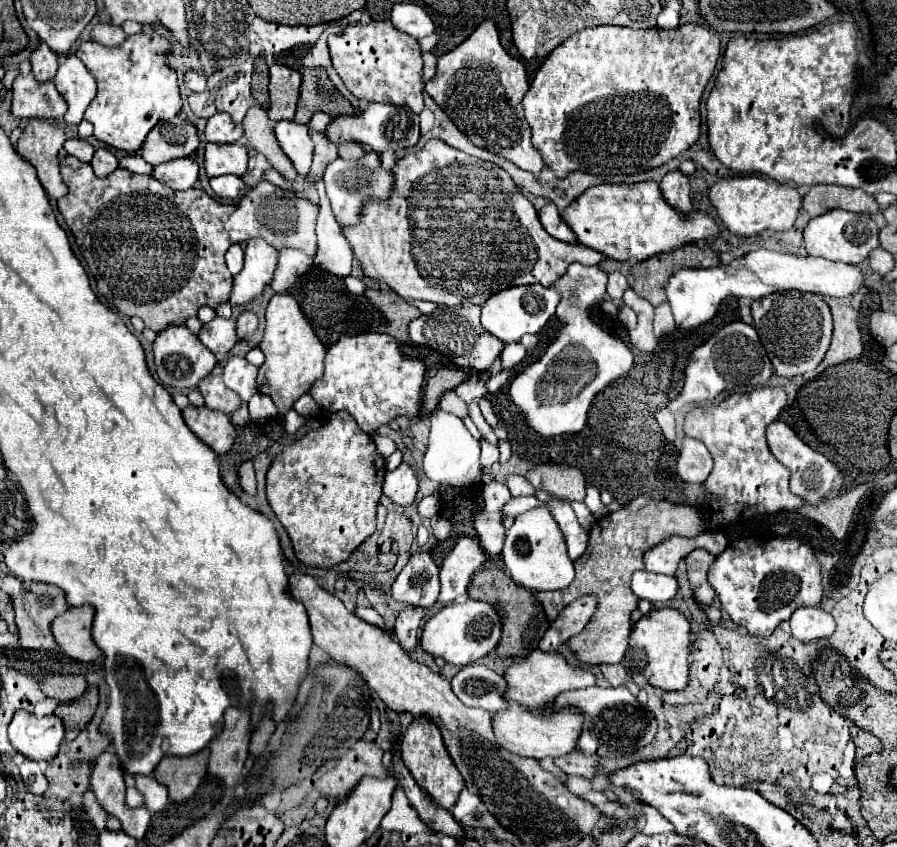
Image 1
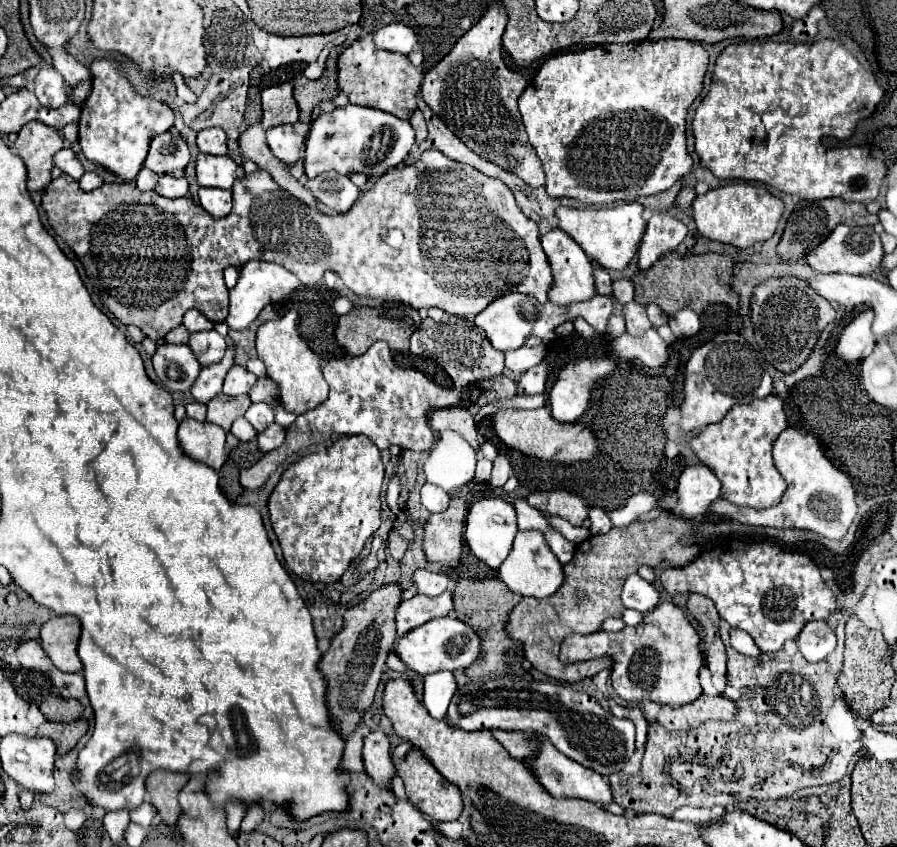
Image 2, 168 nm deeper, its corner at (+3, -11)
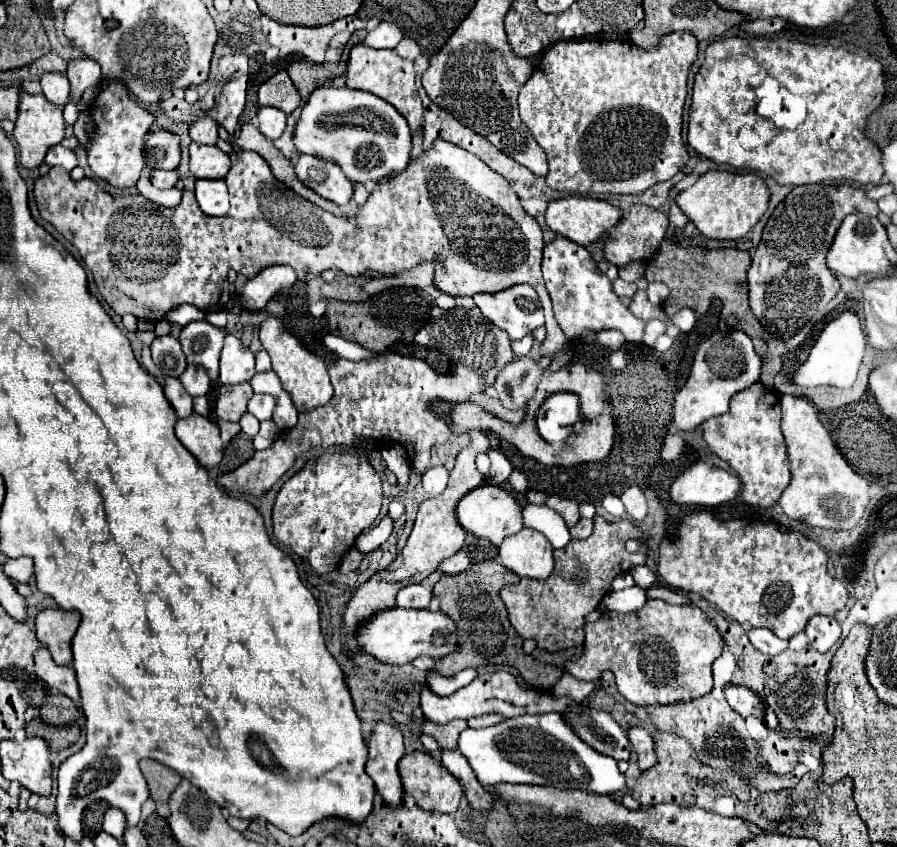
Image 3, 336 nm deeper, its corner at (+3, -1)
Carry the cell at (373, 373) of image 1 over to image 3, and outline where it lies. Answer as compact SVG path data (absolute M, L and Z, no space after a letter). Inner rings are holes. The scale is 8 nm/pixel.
M477 308L443 310L439 318L427 322L415 334L415 342L443 352L455 362L455 374L437 374L425 361L399 356L391 350L383 350L375 358L359 362L337 358L329 366L335 396L325 406L301 412L297 426L283 432L285 438L277 438L267 450L255 452L255 456L235 472L221 476L219 484L229 492L261 496L293 466L301 452L309 450L311 446L353 446L361 436L367 436L379 444L399 442L407 450L409 460L415 462L415 470L423 474L429 466L431 446L443 444L451 436L445 420L433 418L431 404L435 400L459 404L469 400L469 396L475 392L485 392L501 368L515 358L515 354L511 350L509 336L501 328L493 326L493 322L483 318Z

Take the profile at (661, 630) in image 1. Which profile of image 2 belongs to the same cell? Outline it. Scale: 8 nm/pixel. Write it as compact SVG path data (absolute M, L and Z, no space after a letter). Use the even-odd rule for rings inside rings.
M663 602L647 612L643 622L635 628L623 628L619 632L595 632L587 636L571 634L561 644L563 662L581 662L601 656L609 656L613 660L613 690L619 698L633 706L643 700L683 706L701 696L699 670L705 664L701 654L701 638L693 624L685 618L685 612L671 602Z

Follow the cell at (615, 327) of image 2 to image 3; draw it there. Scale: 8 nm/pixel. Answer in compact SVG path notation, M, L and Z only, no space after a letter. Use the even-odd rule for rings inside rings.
M557 234L549 244L545 244L543 250L543 280L553 300L555 320L569 340L579 338L583 330L599 332L605 328L615 328L621 330L629 342L641 342L647 322L635 318L629 308L621 304L611 288L609 278L601 274L597 262L591 258L587 248Z

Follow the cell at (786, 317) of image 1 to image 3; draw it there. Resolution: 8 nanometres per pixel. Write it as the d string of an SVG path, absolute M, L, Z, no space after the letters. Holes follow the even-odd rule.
M807 184L793 188L793 192L771 214L749 268L749 302L761 326L779 342L793 338L823 308L823 304L829 304L829 300L839 292L839 282L827 268L825 254L843 218L853 212L877 216L879 208L877 202L869 200L861 188L853 188L849 184Z

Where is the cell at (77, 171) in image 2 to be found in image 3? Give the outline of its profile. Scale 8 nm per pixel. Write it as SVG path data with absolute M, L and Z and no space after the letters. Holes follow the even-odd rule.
M61 144L53 146L53 148L47 152L45 162L47 162L49 166L61 166L61 168L65 168L67 172L71 172L71 170L77 166L77 158L75 158L73 150L69 150L69 148L61 146Z

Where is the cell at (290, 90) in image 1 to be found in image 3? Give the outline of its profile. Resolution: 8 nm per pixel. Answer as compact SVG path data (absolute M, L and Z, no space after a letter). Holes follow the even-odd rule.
M285 70L261 84L259 106L273 106L277 110L283 110L285 114L291 114L293 110L297 110L301 106L297 88L293 86L293 82Z

